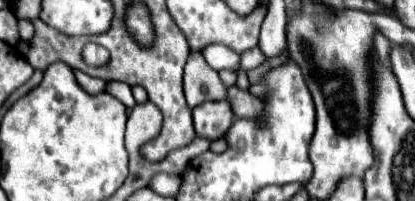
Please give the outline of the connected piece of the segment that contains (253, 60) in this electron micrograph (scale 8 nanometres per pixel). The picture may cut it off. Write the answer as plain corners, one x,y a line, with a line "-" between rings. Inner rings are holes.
253,48
253,50
247,50
241,54
241,64
239,64
239,70
247,72
247,70
253,70
257,66
261,66
265,62
265,56
259,48

